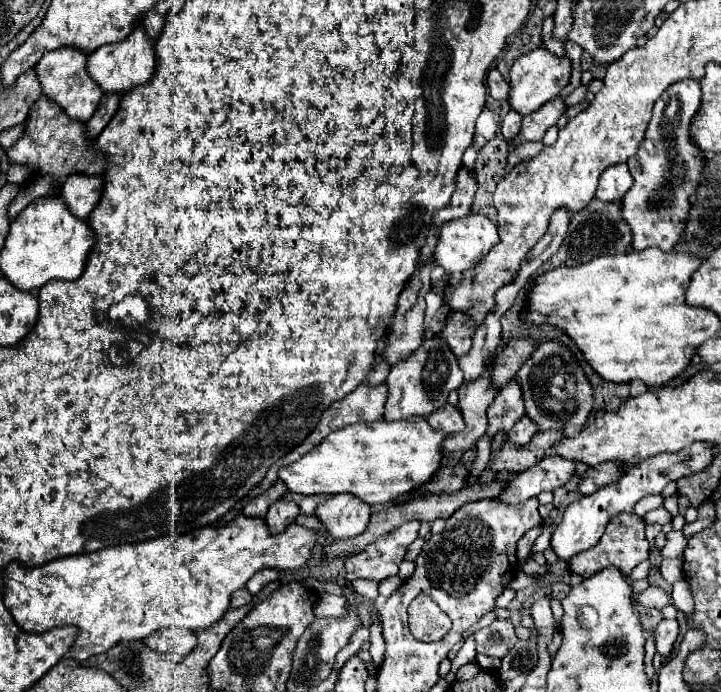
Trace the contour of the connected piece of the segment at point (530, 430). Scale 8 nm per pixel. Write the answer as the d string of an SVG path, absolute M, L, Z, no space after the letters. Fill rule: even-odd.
M523 416L507 434L507 440L513 444L527 444L531 440L531 436L537 432L537 424L533 424L527 416Z

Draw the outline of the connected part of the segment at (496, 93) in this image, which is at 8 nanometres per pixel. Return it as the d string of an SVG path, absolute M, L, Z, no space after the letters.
M491 70L487 76L487 88L489 88L489 96L495 100L507 100L509 94L509 84L503 80L503 76L499 74L499 70Z

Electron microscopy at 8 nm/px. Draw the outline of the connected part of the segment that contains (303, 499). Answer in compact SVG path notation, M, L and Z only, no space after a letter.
M287 492L287 494L283 496L283 500L295 502L303 514L315 512L313 508L317 508L317 504L319 504L321 500L325 500L325 498L329 498L329 496L301 496L301 494L293 494L293 492Z

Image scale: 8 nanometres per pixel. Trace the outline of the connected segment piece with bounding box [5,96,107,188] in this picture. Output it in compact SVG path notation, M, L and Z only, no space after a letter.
M41 96L25 120L23 136L5 152L11 164L27 166L31 176L51 176L59 188L71 174L101 176L105 172L107 160L91 146L93 142L85 138L85 124L71 120L55 102Z

